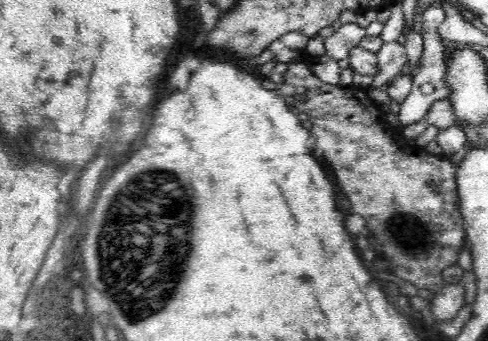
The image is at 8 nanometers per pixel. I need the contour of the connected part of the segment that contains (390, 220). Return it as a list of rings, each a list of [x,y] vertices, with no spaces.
[[[303,52],[287,63],[288,69],[280,79],[291,86],[306,88],[304,95],[297,97],[291,108],[312,123],[309,131],[323,150],[323,164],[331,168],[331,176],[335,176],[339,188],[351,200],[353,212],[367,220],[369,230],[377,236],[377,242],[385,252],[391,272],[418,289],[426,288],[437,293],[447,284],[443,280],[443,270],[457,264],[459,254],[467,244],[459,208],[456,166],[444,155],[434,156],[425,148],[417,149],[409,144],[403,133],[386,120],[379,104],[367,95],[367,88],[359,90],[353,85],[338,87],[319,80],[306,63],[308,56]]]

